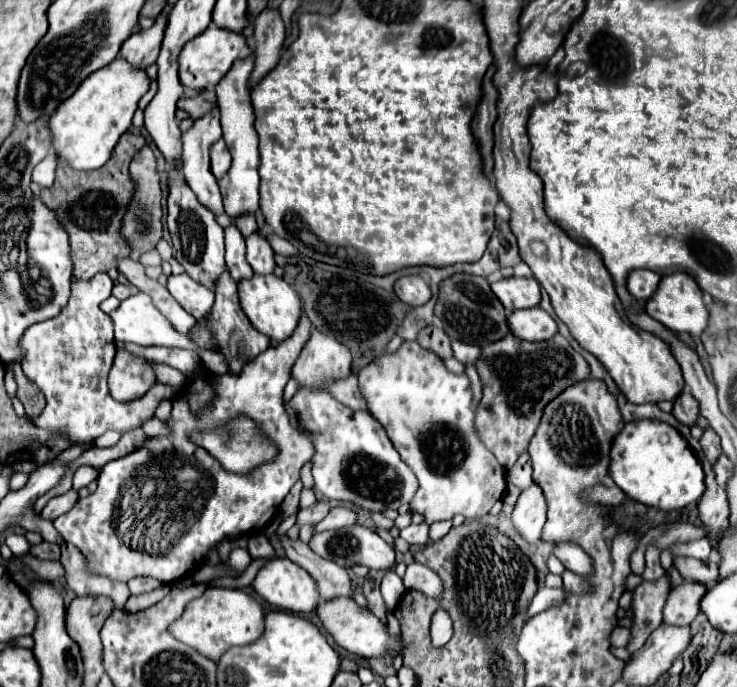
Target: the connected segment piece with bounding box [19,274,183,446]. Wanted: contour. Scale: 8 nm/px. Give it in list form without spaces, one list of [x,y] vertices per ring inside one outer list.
[[[97,274],[87,282],[73,280],[69,302],[61,314],[29,326],[19,340],[19,348],[23,350],[23,372],[47,398],[43,414],[35,418],[33,424],[49,430],[53,436],[65,438],[71,446],[93,444],[105,430],[125,434],[141,428],[143,422],[155,416],[161,400],[175,400],[183,396],[183,386],[171,388],[157,382],[147,394],[147,408],[131,408],[133,402],[115,402],[111,398],[107,390],[107,374],[115,352],[113,324],[111,318],[99,308],[101,300],[111,296],[111,288],[113,280],[107,274]]]

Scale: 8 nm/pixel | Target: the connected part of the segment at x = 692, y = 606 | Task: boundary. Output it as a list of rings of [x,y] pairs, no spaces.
[[[683,582],[675,586],[663,608],[663,622],[673,626],[689,626],[699,614],[699,602],[707,586],[699,582]]]

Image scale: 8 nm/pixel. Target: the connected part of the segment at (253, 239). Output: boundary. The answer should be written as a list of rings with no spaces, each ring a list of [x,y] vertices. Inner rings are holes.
[[[257,230],[247,238],[247,262],[257,274],[271,274],[275,268],[273,250],[267,238],[261,234],[261,230]]]

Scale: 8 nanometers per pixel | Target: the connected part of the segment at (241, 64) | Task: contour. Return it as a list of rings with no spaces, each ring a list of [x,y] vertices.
[[[253,56],[245,60],[237,60],[233,68],[227,72],[227,76],[217,84],[217,104],[221,112],[221,128],[223,128],[223,140],[233,156],[231,170],[219,180],[219,188],[223,194],[223,206],[225,212],[231,218],[237,218],[247,212],[259,210],[259,148],[257,148],[257,132],[255,132],[255,112],[249,98],[247,78],[251,74]]]

